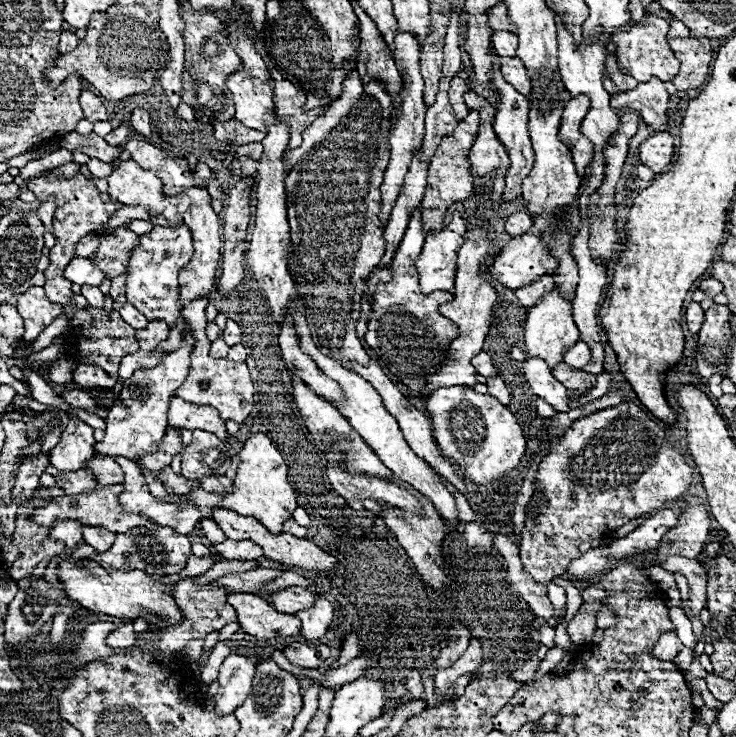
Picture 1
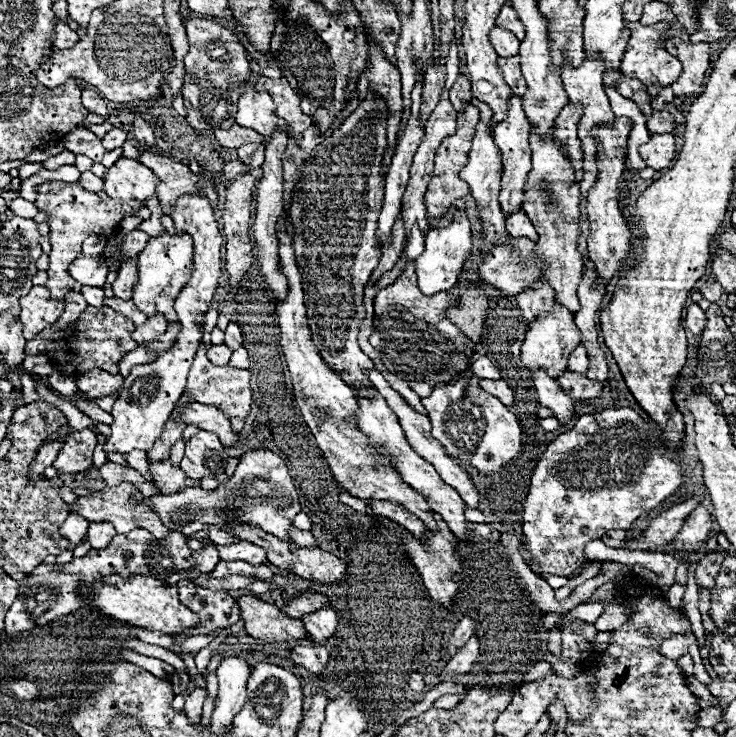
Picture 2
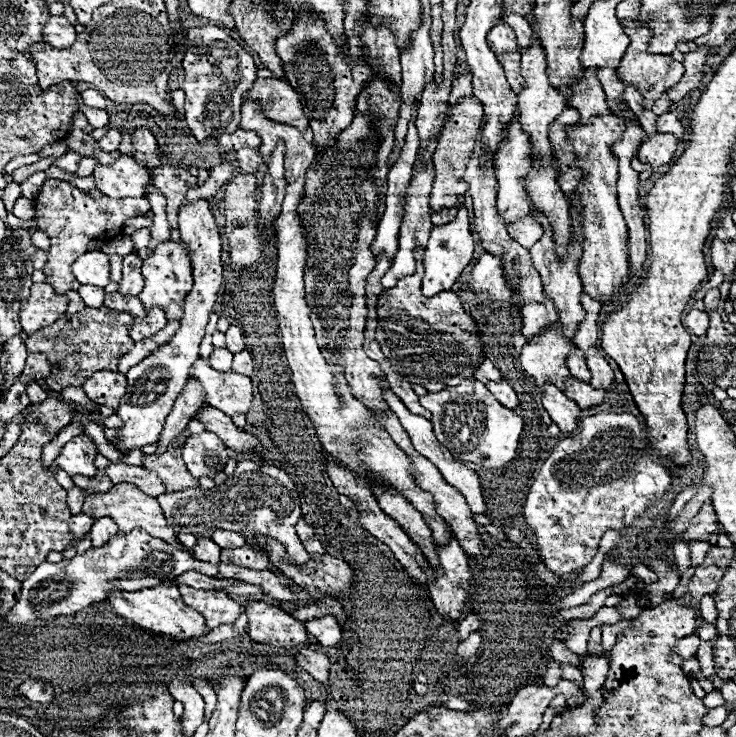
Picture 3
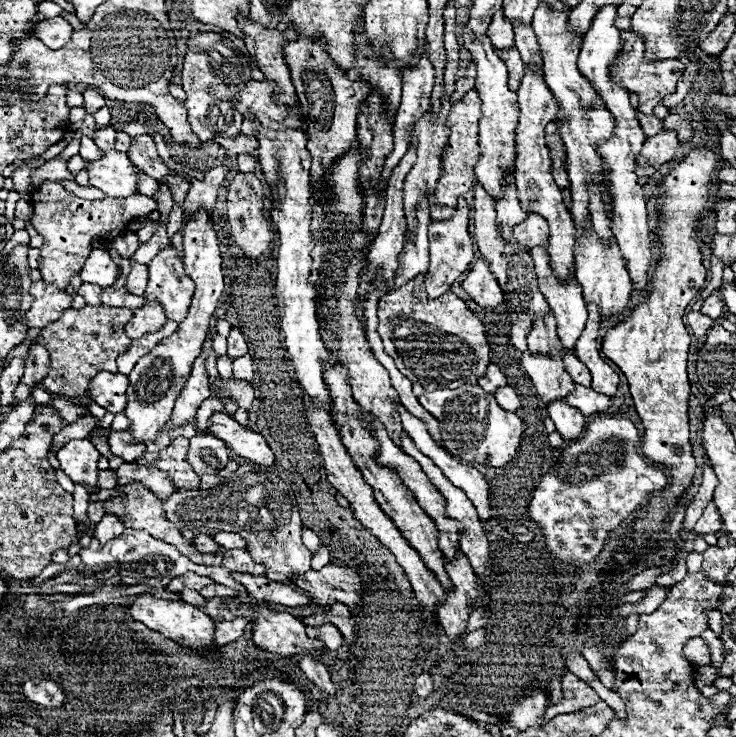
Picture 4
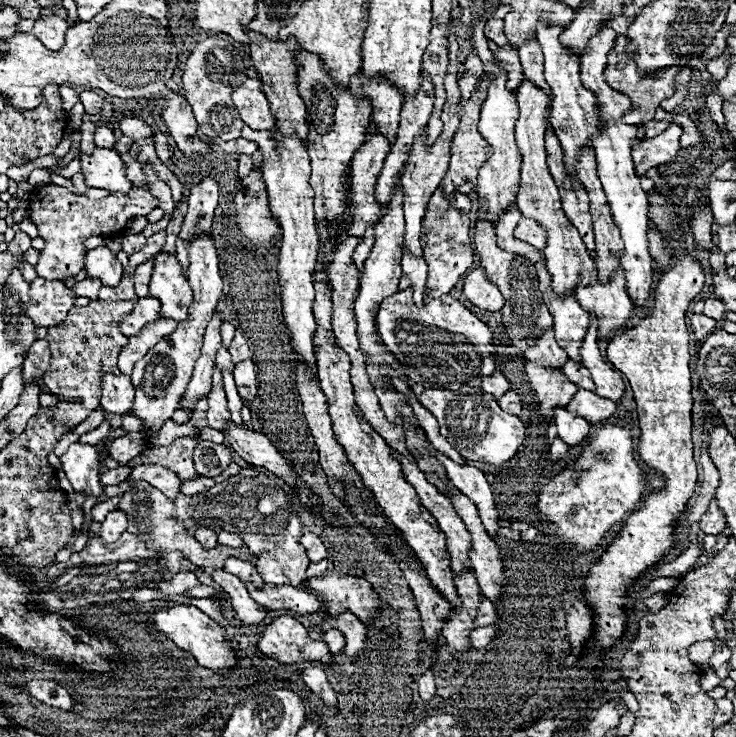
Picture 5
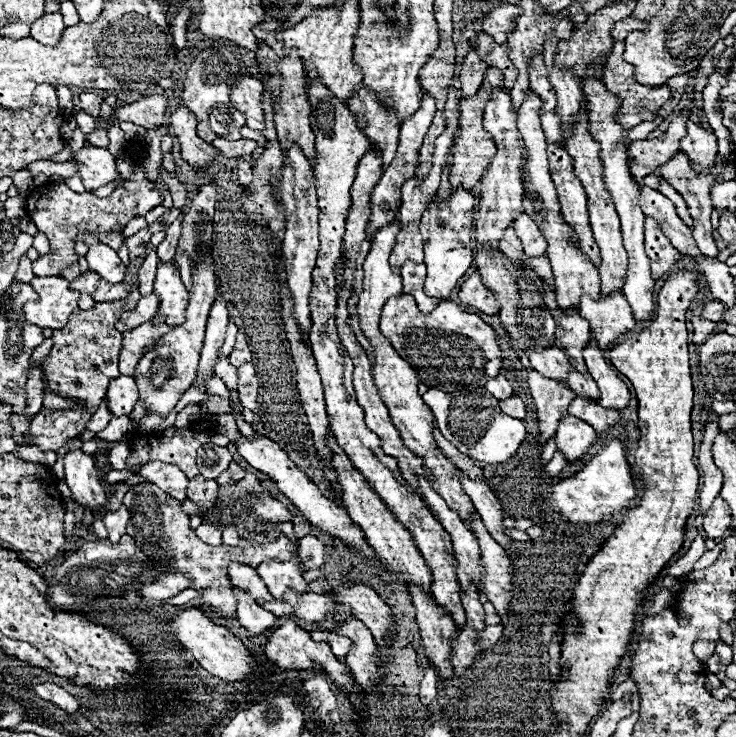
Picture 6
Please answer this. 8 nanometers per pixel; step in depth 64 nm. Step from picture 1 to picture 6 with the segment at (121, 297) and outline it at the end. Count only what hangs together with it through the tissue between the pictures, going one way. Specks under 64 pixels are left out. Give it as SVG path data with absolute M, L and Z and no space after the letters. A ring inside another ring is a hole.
M152 250L152 252L148 252L148 256L146 256L146 260L142 262L140 272L138 272L138 280L140 280L140 294L142 294L142 296L152 294L152 284L154 284L156 266L158 266L158 256L156 256L156 250Z

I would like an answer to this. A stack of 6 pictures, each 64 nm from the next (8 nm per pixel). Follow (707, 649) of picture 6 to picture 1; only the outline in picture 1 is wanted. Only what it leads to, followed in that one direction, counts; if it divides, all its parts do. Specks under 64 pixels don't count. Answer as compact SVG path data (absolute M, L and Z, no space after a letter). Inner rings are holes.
M664 632L658 642L654 644L654 654L658 654L662 660L674 660L678 652L682 650L682 642L676 632Z

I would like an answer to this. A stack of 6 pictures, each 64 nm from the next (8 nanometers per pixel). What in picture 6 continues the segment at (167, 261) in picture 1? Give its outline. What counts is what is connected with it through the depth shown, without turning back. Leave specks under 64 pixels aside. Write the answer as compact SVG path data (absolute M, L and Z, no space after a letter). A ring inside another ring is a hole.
M158 264L156 282L154 282L154 294L160 296L160 308L156 318L150 320L150 324L182 324L190 294L186 286L182 284L178 272L172 264Z

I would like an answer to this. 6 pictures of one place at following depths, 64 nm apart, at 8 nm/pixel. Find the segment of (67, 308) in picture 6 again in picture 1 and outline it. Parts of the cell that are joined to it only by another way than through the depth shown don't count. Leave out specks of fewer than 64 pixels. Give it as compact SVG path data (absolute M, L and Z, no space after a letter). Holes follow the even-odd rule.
M30 286L26 294L18 296L18 312L24 318L24 340L34 342L62 314L62 306L52 304L42 286Z

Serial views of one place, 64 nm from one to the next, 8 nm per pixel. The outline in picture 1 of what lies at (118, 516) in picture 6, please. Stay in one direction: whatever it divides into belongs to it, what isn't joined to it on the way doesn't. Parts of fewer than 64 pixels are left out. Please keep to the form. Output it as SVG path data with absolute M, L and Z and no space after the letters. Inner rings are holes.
M84 526L84 542L90 544L94 550L98 552L106 552L112 546L114 540L114 532L108 532L106 528L92 528L92 526Z

